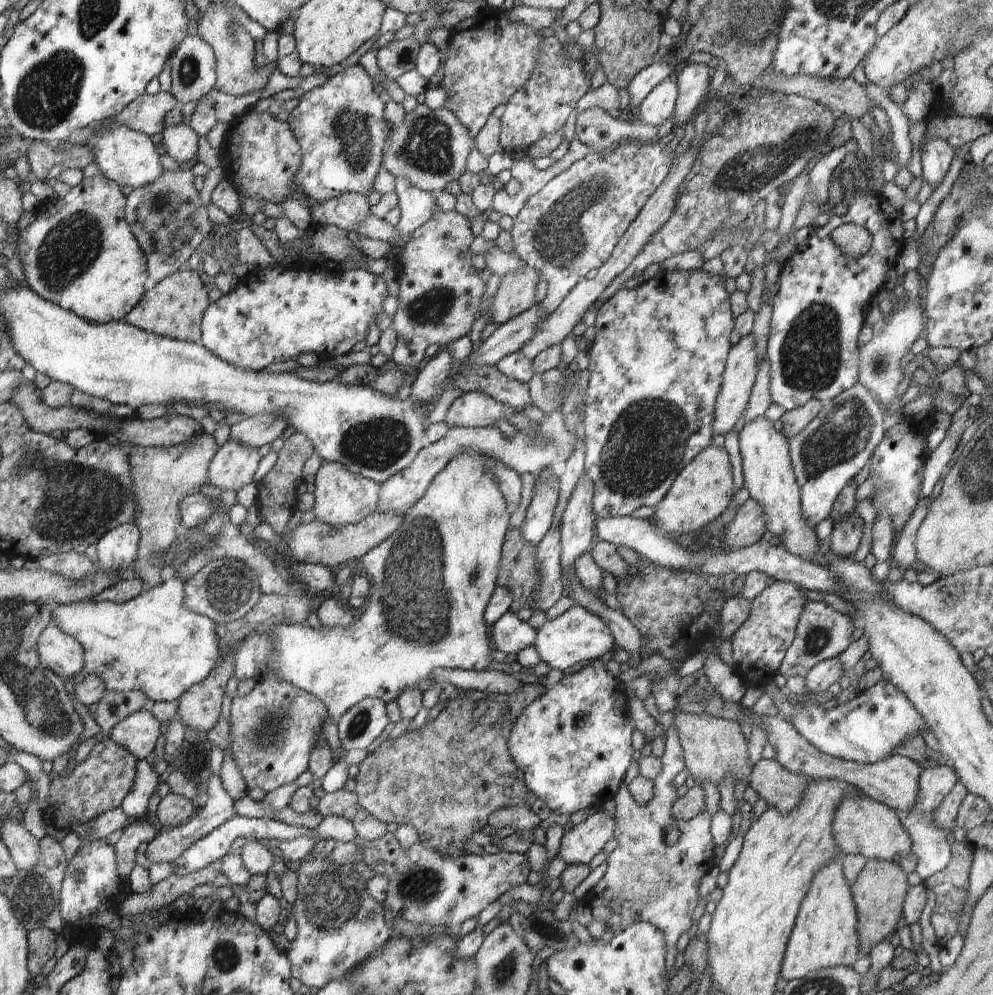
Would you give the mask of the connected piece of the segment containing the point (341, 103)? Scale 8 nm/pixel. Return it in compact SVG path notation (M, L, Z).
M356 64L329 77L321 86L305 92L300 100L287 120L302 152L300 168L294 178L296 190L318 204L346 193L366 195L380 170L388 132L393 127L384 119L385 99L376 83L361 64Z

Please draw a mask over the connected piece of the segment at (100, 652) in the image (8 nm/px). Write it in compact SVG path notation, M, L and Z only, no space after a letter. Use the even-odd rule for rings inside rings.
M173 576L122 604L89 600L59 605L50 612L53 625L82 644L86 675L94 674L101 678L107 691L140 690L154 703L171 702L180 698L190 686L202 682L224 656L224 652L218 648L218 636L214 632L216 623L206 616L190 612L184 606L184 585L178 576Z

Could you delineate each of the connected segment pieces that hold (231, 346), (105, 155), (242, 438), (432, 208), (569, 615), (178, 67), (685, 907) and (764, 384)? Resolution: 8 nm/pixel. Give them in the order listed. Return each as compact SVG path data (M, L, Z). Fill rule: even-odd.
M291 261L274 264L268 268L254 268L240 279L232 292L224 293L217 301L210 303L201 322L201 345L222 358L224 362L259 371L274 362L292 360L299 354L314 352L323 360L344 356L358 342L366 340L368 326L384 311L382 304L388 296L388 288L381 274L364 268L339 270L335 274L324 272L321 267L302 266Z
M122 124L106 126L104 130L98 130L86 146L90 146L94 154L94 164L100 168L100 172L120 186L142 188L164 174L164 166L160 164L162 155L160 147L152 142L151 136L132 130L128 126Z
M258 414L241 420L230 428L229 440L236 440L250 448L260 448L282 436L288 420L270 414Z
M404 176L395 179L395 192L398 195L401 218L393 227L400 234L408 236L432 218L437 210L435 195L412 186Z
M573 605L553 620L546 621L538 628L536 640L532 646L536 649L542 662L562 672L576 664L607 659L616 649L610 628L600 618L596 618L596 614L588 612L580 605Z
M187 35L170 59L172 86L169 93L178 103L197 103L216 84L214 50L196 35Z
M671 726L665 732L665 750L660 758L662 772L652 780L654 798L642 806L632 798L625 784L620 786L616 793L616 830L613 837L618 840L618 846L608 854L605 862L607 870L589 891L586 902L594 920L604 920L604 916L598 916L598 908L608 906L612 917L605 924L606 930L612 935L637 922L649 922L661 930L666 940L665 963L666 970L669 971L676 960L678 938L687 932L694 922L692 915L702 898L699 892L700 880L716 865L716 858L711 833L711 814L706 809L691 819L672 816L671 808L678 798L673 784L674 777L685 770L685 760L676 728ZM670 826L676 826L680 832L678 842L672 846L668 846L664 841L664 832Z
M766 354L762 358L764 360L760 360L757 364L757 376L743 414L746 423L756 420L758 416L763 416L772 404L772 400L770 400L770 362L768 362Z

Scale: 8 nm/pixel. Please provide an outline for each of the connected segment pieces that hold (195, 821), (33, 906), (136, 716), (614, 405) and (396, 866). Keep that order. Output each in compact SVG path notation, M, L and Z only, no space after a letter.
M211 774L206 804L197 809L197 814L188 822L180 824L180 826L174 826L174 828L160 829L158 834L148 843L147 849L144 852L146 860L150 860L153 864L160 864L160 862L173 862L176 858L180 858L192 844L208 836L216 828L220 828L224 822L232 820L236 816L234 807L234 801L228 796L226 790L222 788L221 778Z
M48 836L39 841L40 854L38 854L36 866L32 870L18 870L16 876L13 876L10 880L4 894L9 900L14 918L24 926L26 932L44 927L62 936L66 924L62 922L60 916L60 891L68 860L66 860L60 842Z
M144 708L120 720L109 732L108 738L126 748L138 760L148 759L160 738L160 721Z
M704 269L676 270L668 276L658 273L658 276L647 281L638 280L618 290L612 298L599 306L593 325L596 337L588 350L590 377L588 386L586 386L588 396L586 396L583 422L584 438L586 438L585 472L594 484L592 508L597 518L625 517L632 515L634 510L642 506L650 506L654 509L664 500L664 496L668 494L680 471L711 444L714 432L712 430L714 406L716 406L716 399L722 386L726 359L733 347L730 343L730 334L735 329L734 316L730 310L730 293L724 288L725 278L723 272L714 274Z
M389 832L376 840L359 842L359 846L362 862L370 866L374 874L388 878L386 900L382 905L388 906L396 917L429 929L456 930L468 918L478 917L504 892L526 883L531 871L526 854L498 851L484 855L466 853L456 858L430 850L420 841L402 850L394 833Z

